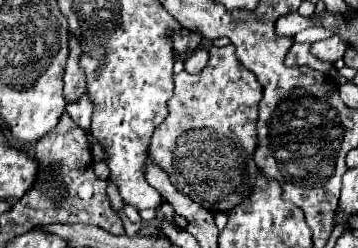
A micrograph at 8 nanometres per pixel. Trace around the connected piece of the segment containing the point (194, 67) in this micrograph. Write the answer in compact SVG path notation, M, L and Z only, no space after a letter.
M199 48L185 60L184 70L190 74L197 74L206 66L208 59L208 51Z

